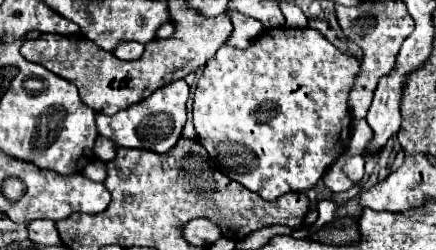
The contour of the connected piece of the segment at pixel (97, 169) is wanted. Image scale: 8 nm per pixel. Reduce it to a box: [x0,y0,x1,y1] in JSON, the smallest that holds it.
[82,160,106,182]

